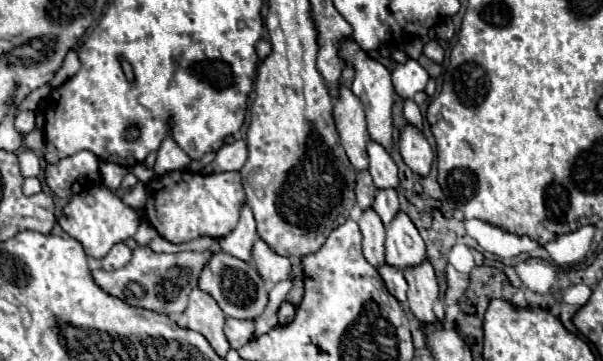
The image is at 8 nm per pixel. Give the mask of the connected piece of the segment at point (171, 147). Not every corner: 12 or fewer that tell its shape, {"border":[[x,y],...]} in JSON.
{"border":[[165,139],[153,165],[155,177],[187,169],[191,159],[173,139]]}

